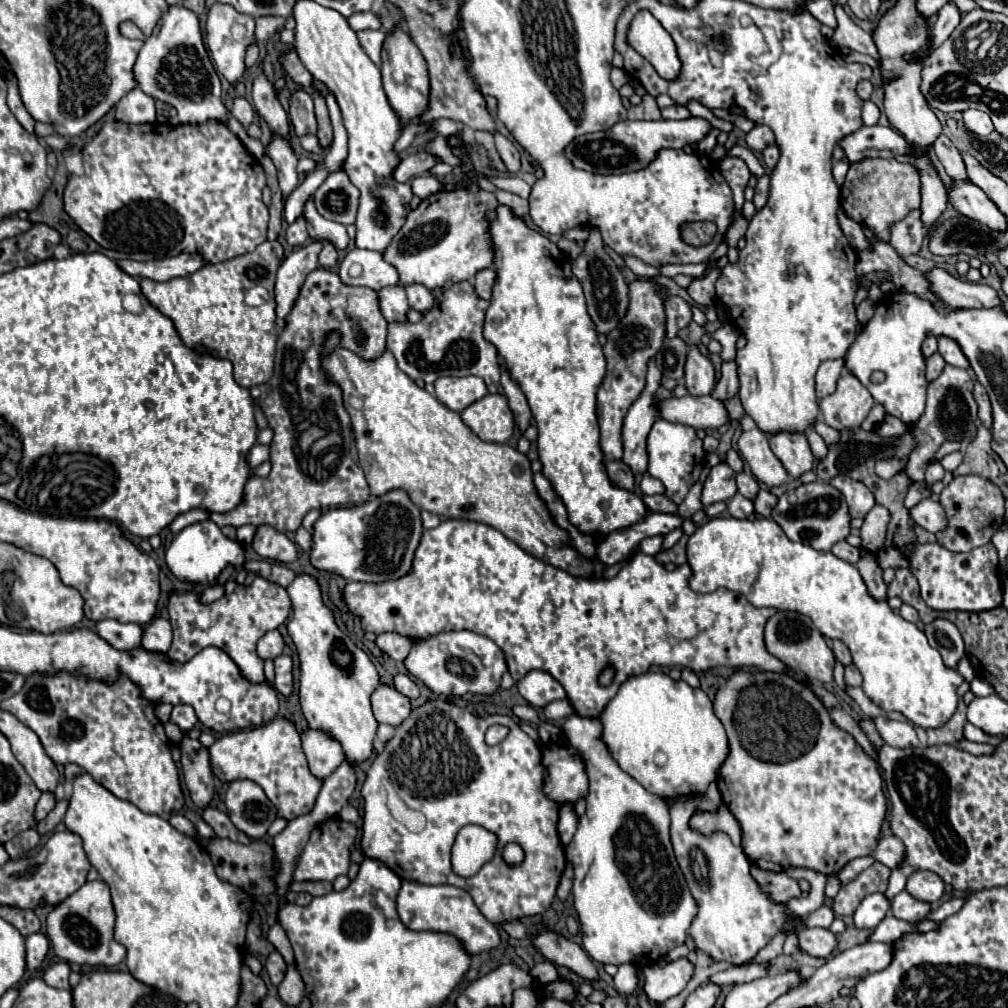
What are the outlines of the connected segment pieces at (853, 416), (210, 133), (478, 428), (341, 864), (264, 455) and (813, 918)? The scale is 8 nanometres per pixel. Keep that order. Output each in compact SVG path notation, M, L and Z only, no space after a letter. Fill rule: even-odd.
M849 369L841 373L837 391L819 401L823 421L837 431L845 427L861 427L873 405L875 401L871 393Z
M113 121L105 123L85 143L81 155L85 175L69 175L63 193L65 211L105 249L121 253L145 251L157 257L199 251L207 263L219 263L255 251L259 243L267 241L269 211L261 201L261 189L265 187L263 167L223 123L171 127L167 123L129 125Z
M485 395L483 399L469 405L461 419L471 427L471 431L491 443L505 443L515 429L513 411L509 409L509 401L505 395Z
M331 819L319 825L303 849L303 853L297 859L297 867L293 871L293 881L335 881L339 875L347 875L351 857L349 847L355 843L357 837L357 825L347 823L341 819Z
M259 443L249 451L249 457L247 457L251 469L259 467L259 465L261 465L263 461L267 461L267 459L269 459L269 445L259 445Z
M823 905L823 907L819 907L817 911L813 911L813 913L807 917L807 927L819 925L819 927L823 927L823 929L829 929L829 925L833 923L833 919L835 919L833 911L831 911L827 905Z

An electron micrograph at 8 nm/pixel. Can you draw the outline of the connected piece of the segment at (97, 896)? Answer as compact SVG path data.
M87 881L73 895L63 899L49 911L47 937L53 945L55 955L67 963L113 967L119 965L127 955L127 949L121 943L113 941L113 925L115 911L111 905L109 887L103 881Z

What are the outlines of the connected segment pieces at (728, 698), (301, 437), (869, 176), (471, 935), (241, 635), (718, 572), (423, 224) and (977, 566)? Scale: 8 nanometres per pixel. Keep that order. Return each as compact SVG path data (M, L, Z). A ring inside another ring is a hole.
M735 671L727 685L717 689L713 711L729 739L729 755L717 773L717 785L723 803L743 829L743 851L753 865L769 871L807 867L823 875L835 875L851 859L871 853L887 813L877 763L847 731L831 721L829 711L817 697L813 703L805 683L787 673Z
M315 269L315 271L311 271L311 273L307 275L307 279L305 279L305 283L303 283L303 287L301 287L301 291L299 291L299 297L297 297L297 301L295 301L295 305L293 305L293 311L291 311L291 315L287 317L287 325L285 325L285 329L281 331L279 339L277 339L275 373L273 373L273 377L267 381L267 385L261 385L259 405L261 405L261 409L263 409L263 413L265 413L265 417L267 417L267 421L269 421L269 427L275 431L273 441L271 441L271 463L273 463L273 469L271 469L271 473L269 473L265 479L249 479L249 481L247 481L247 485L245 485L245 501L243 501L239 507L235 507L235 509L229 511L229 513L209 513L209 519L215 521L219 527L223 527L223 525L235 525L235 527L255 525L255 527L257 527L257 525L267 523L267 525L273 525L273 527L275 527L277 531L281 531L281 533L295 533L295 531L301 527L303 517L305 517L311 509L327 509L329 505L357 505L359 501L361 501L361 503L367 501L367 497L369 497L369 487L367 487L363 469L361 469L359 463L353 459L353 445L355 445L353 439L355 439L355 437L353 437L353 429L349 429L349 427L351 427L351 421L349 421L349 415L345 413L345 407L343 407L341 389L339 389L337 385L325 381L325 377L323 377L323 373L321 373L321 361L319 361L319 359L321 359L321 353L323 353L323 339L325 339L325 335L331 333L331 331L339 331L341 337L343 337L341 345L347 347L347 349L351 349L351 351L355 351L357 355L361 355L361 357L365 357L365 359L375 359L375 357L379 357L379 355L383 353L383 349L385 349L387 321L385 321L385 317L383 317L381 311L379 311L375 291L373 291L373 289L367 289L367 287L343 285L343 281L339 279L337 273L327 271L327 269Z
M863 159L851 163L847 181L841 187L841 205L849 217L857 223L875 229L877 237L889 241L889 227L903 219L911 209L919 207L921 201L921 181L913 165L901 163L897 159Z
M403 881L399 895L397 895L397 911L399 911L401 921L413 931L443 931L443 933L461 937L465 949L471 955L477 955L485 949L493 949L499 943L497 927L479 913L471 895L447 883L445 885L423 885L417 881Z
M257 577L249 589L237 587L231 595L225 595L211 605L201 605L199 595L195 593L171 595L169 617L173 625L173 645L167 655L175 661L185 663L205 647L219 647L235 661L249 683L263 683L263 659L257 657L255 645L263 633L277 629L289 617L289 611L291 601L287 591L281 585L269 583L261 577Z
M713 517L713 519L709 519L705 525L701 525L701 527L691 535L691 539L689 539L689 543L687 543L687 559L689 559L689 565L691 565L693 575L695 575L695 577L691 577L691 581L689 581L689 583L691 583L691 589L703 591L703 593L711 593L711 591L715 591L717 587L725 587L725 589L731 589L731 591L737 591L737 593L745 595L747 601L749 601L751 605L755 605L755 607L773 607L773 609L779 609L779 611L797 611L797 613L809 615L809 617L813 619L815 627L821 631L823 637L843 641L843 643L849 647L849 651L851 651L851 657L853 657L855 667L857 667L857 669L861 671L861 675L863 675L863 691L865 691L865 695L867 695L875 705L879 705L883 711L899 711L899 713L903 713L913 725L923 727L923 729L941 727L941 725L955 713L955 709L957 709L957 695L955 695L955 691L957 691L957 687L959 687L965 679L963 679L957 671L945 667L945 663L943 663L939 651L929 645L925 633L923 633L915 623L909 623L909 621L905 621L901 615L895 615L893 609L889 607L887 599L875 599L875 597L871 597L871 593L869 593L869 589L867 589L867 585L865 585L865 581L863 581L863 577L861 577L861 573L857 571L855 565L851 565L851 563L847 563L847 561L835 557L831 551L821 553L821 551L815 551L815 549L809 547L809 545L791 541L791 539L781 531L781 527L779 527L775 521L765 519L765 517L755 517L753 521L749 521L749 519L735 519L735 517Z
M453 189L429 195L407 215L407 223L385 249L385 261L399 271L403 285L421 283L433 289L449 289L453 283L473 279L477 271L493 265L491 221L499 201L485 189Z
M937 543L915 545L909 555L911 573L921 587L921 599L935 611L969 611L981 613L1003 605L1003 587L997 567L997 549L993 543L969 553L953 553Z

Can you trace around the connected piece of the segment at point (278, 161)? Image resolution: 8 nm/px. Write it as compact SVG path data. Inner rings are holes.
M271 133L271 141L265 145L265 155L271 157L271 161L275 163L283 197L287 197L297 185L297 171L295 171L297 157L295 157L287 137L283 137L279 133Z

